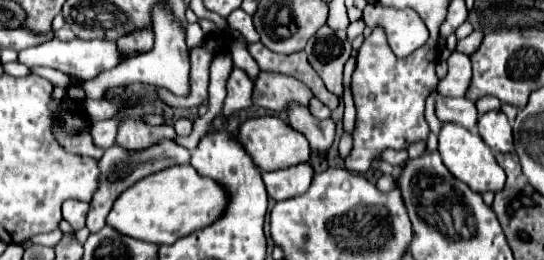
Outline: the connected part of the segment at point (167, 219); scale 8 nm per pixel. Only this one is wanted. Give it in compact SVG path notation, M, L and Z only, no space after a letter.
M190 164L170 166L170 170L150 174L130 186L130 190L124 190L114 202L114 210L110 210L108 224L138 240L174 244L194 230L202 230L210 222L216 222L226 210L226 196L228 192L222 184L200 176Z

